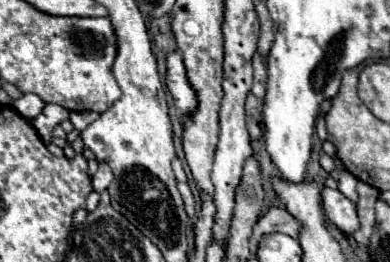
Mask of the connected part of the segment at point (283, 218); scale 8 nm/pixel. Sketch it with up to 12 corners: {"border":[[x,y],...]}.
{"border":[[270,207],[254,225],[252,245],[266,233],[298,237],[298,221]]}

